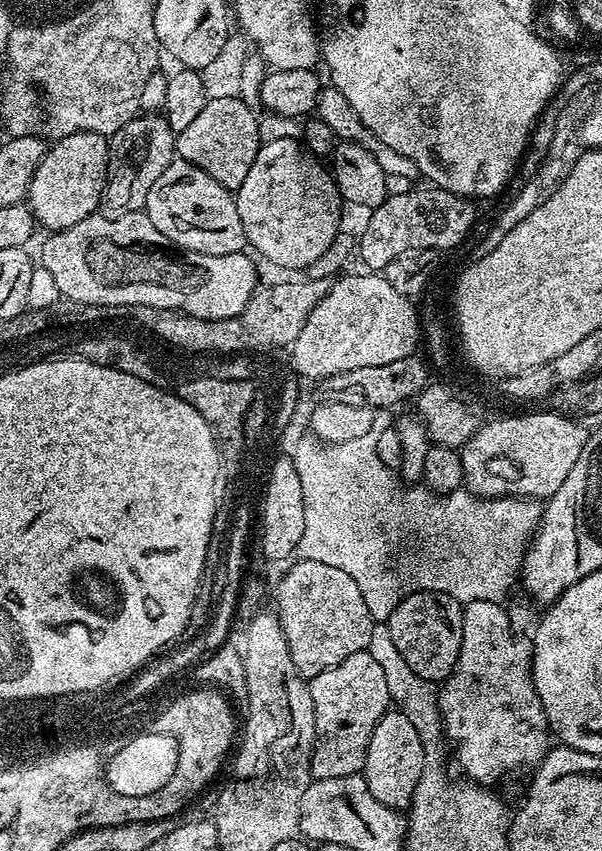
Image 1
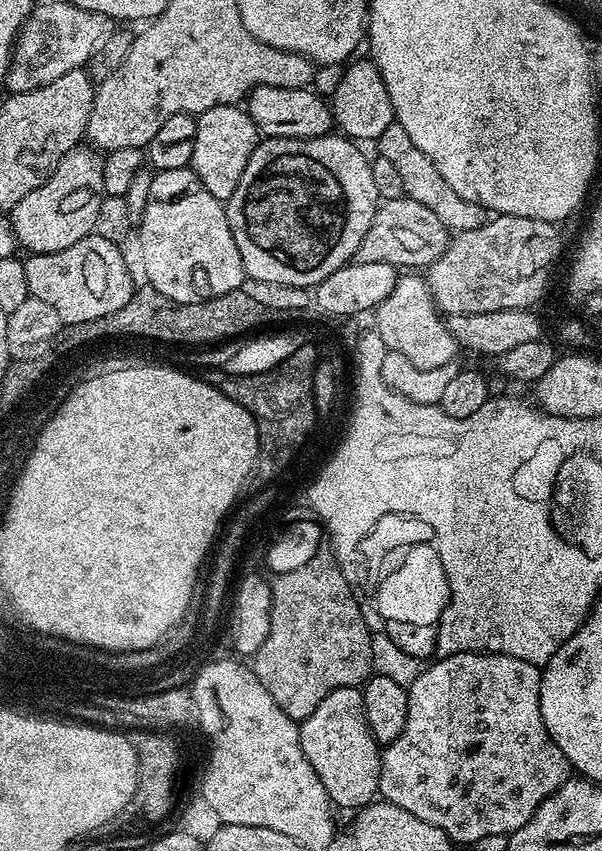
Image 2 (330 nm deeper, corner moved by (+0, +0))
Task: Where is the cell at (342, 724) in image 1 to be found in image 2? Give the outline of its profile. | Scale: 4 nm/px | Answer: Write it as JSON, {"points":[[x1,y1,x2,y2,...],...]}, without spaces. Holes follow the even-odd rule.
{"points":[[359,687,339,688,330,694,326,694,326,698,322,698,322,702,318,702,314,714,310,714,304,720,299,721,299,725,302,754,306,754,310,766,314,766,314,774,318,774,322,786,326,786,326,794,332,799,333,805,337,809,352,808,351,810,359,810,364,805,373,803,380,790,379,776,382,748,381,745,376,743,370,726,366,722,363,691]]}

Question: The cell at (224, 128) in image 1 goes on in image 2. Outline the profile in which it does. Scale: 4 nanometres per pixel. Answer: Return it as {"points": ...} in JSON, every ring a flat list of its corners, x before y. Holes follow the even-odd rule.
{"points":[[219,104,196,116,196,133,194,134,194,154,191,169,221,202,226,202,238,190,238,182,242,178,242,170,246,170,246,162,250,162,250,154,254,154,258,143,256,124,248,116,243,107,235,104]]}

